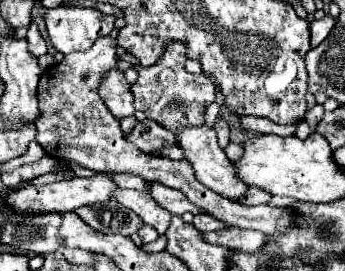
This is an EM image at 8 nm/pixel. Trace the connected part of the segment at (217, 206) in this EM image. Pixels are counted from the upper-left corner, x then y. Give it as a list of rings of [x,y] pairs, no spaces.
[[[104,37],[98,39],[88,51],[66,55],[60,63],[48,67],[42,73],[38,83],[38,101],[40,101],[40,117],[36,119],[38,135],[36,141],[44,147],[44,151],[60,161],[72,161],[80,167],[92,169],[96,173],[114,171],[114,173],[132,173],[146,181],[158,181],[166,187],[182,191],[192,203],[204,207],[214,217],[226,221],[232,227],[254,229],[266,235],[280,235],[288,231],[296,219],[296,213],[290,207],[270,207],[270,205],[240,205],[222,195],[216,195],[208,187],[204,187],[196,177],[194,169],[186,159],[172,161],[166,157],[144,155],[144,151],[132,147],[128,139],[124,139],[120,123],[106,109],[104,101],[98,95],[98,87],[108,75],[110,69],[116,67],[116,39]]]

